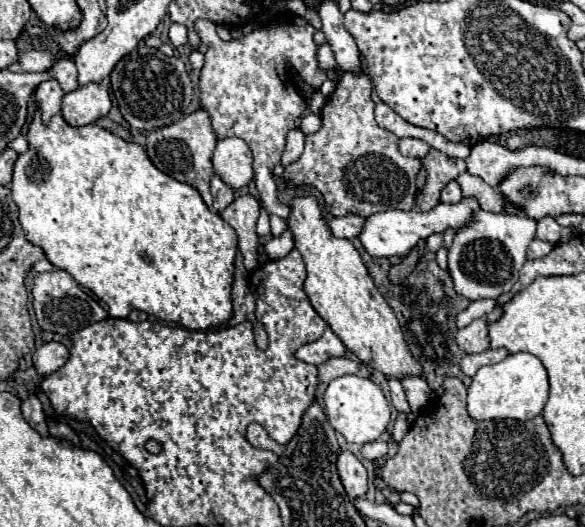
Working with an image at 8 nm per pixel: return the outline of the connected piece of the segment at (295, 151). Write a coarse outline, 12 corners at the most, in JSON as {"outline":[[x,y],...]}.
{"outline":[[296,127],[289,131],[282,165],[300,159],[304,151],[304,133]]}

